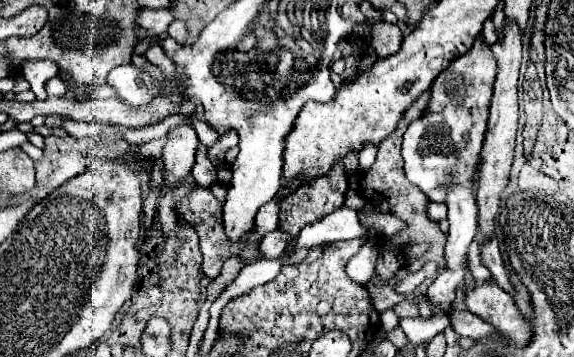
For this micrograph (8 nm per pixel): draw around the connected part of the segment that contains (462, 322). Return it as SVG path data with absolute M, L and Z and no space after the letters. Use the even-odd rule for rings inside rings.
M451 310L451 328L455 328L455 332L459 332L459 336L469 336L469 338L489 338L493 336L497 330L483 322L479 316L467 312L467 310Z

